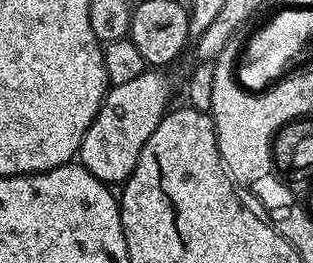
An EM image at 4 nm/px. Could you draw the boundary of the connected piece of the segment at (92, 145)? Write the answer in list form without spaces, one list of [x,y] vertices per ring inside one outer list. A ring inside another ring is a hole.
[[[146,70],[143,74],[139,74],[139,78],[134,78],[131,82],[112,85],[106,91],[105,101],[101,104],[97,117],[91,122],[91,126],[83,138],[79,162],[88,172],[95,174],[95,178],[102,180],[104,184],[110,186],[124,185],[139,162],[139,154],[143,150],[147,138],[151,138],[151,134],[155,134],[155,126],[159,126],[159,122],[164,118],[165,113],[170,111],[169,84],[157,72],[160,71]]]

